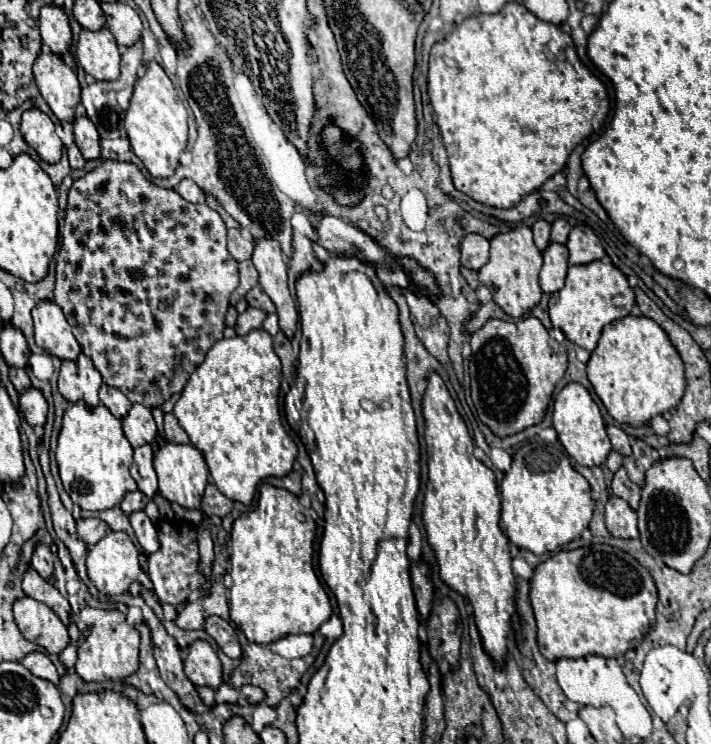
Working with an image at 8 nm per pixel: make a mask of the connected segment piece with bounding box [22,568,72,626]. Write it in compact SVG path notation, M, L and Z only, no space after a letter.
M28 568L28 572L24 574L24 580L22 580L22 590L26 596L38 600L38 602L44 602L46 606L50 606L56 616L68 626L70 620L72 620L72 608L68 604L68 600L46 580L40 578L40 574L36 574L36 570Z

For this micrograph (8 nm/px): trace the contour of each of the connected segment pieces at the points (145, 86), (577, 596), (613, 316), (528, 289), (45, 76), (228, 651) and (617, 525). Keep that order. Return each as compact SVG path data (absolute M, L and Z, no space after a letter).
M150 62L146 74L136 80L130 108L126 112L124 128L132 146L132 152L142 160L152 178L168 178L178 168L178 158L188 142L188 114L178 98L178 92L160 64Z
M592 544L570 552L556 552L538 564L534 578L530 580L530 602L538 624L538 646L550 662L560 658L586 658L590 654L618 658L636 648L644 634L654 626L658 592L650 572L630 554L606 544Z
M590 262L584 266L570 266L566 276L566 286L550 296L548 312L554 328L560 328L564 336L580 348L592 352L598 344L600 332L606 324L620 320L630 314L636 304L634 292L626 280L626 276L610 262Z
M518 226L506 234L498 234L490 240L490 260L480 268L478 280L492 292L492 300L512 318L526 316L542 296L538 284L538 272L542 266L542 252L532 240L532 230L528 226Z
M40 54L34 64L36 86L60 122L72 122L80 104L80 84L76 74L54 54Z
M212 616L212 618L206 620L206 628L204 630L208 632L208 636L214 638L214 642L220 646L220 650L226 656L238 658L238 660L242 658L242 648L240 648L238 636L236 636L234 628L226 620L222 620L218 616Z
M608 498L606 502L606 528L616 538L638 538L636 512L622 498Z

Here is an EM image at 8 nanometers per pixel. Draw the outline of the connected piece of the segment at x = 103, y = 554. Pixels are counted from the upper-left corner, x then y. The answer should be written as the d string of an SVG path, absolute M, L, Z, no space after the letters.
M108 532L96 546L88 550L88 578L100 594L124 594L142 572L138 556L136 546L124 532Z

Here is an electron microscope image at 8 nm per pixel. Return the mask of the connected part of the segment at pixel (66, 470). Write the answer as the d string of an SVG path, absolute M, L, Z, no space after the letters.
M76 402L64 412L64 422L56 448L56 462L64 490L82 510L108 510L122 502L128 492L138 490L130 476L134 448L122 432L122 422L108 414L104 406L94 410Z

